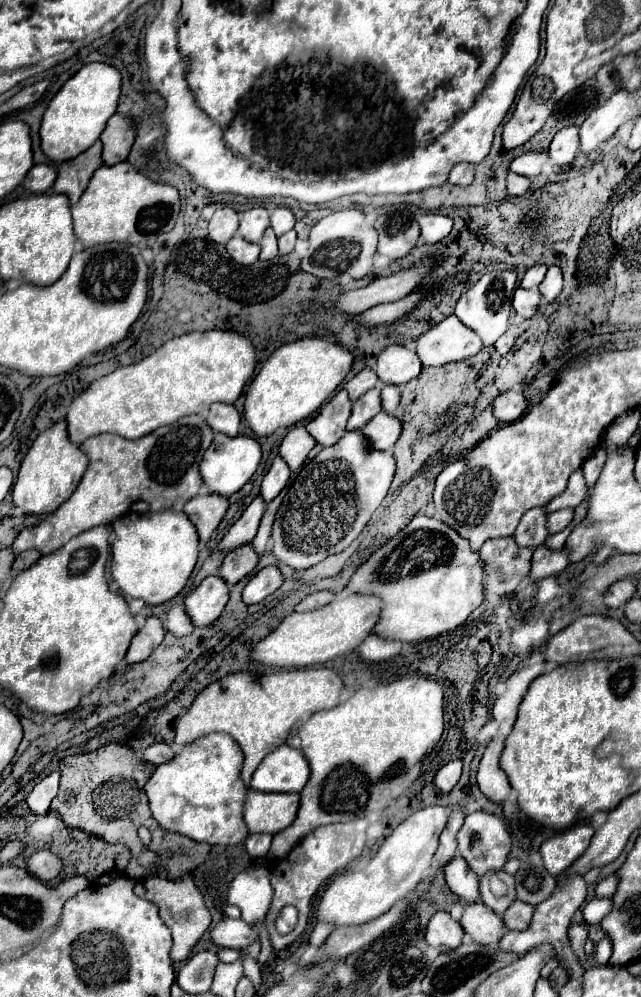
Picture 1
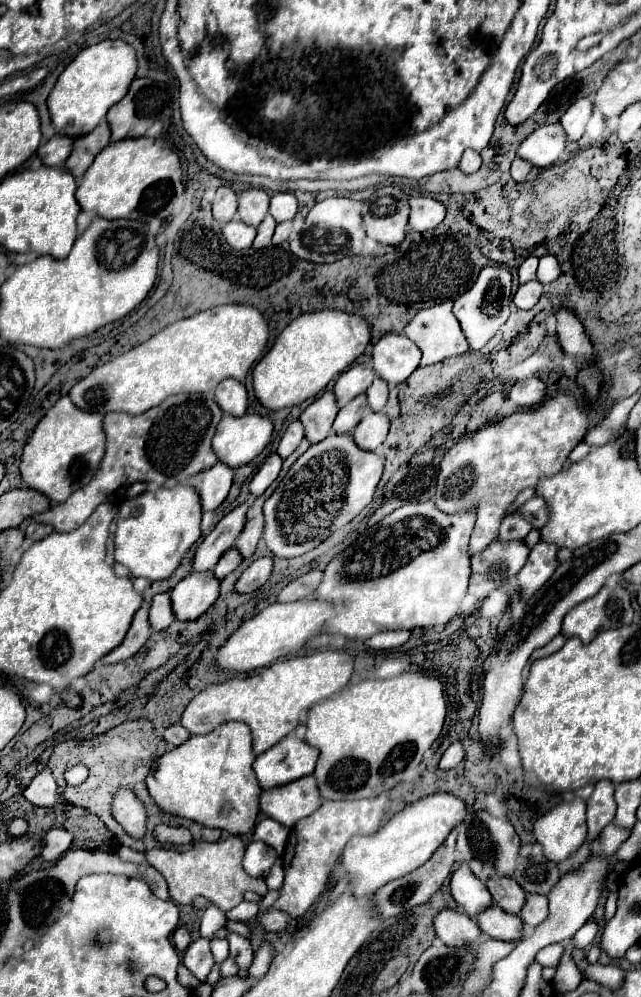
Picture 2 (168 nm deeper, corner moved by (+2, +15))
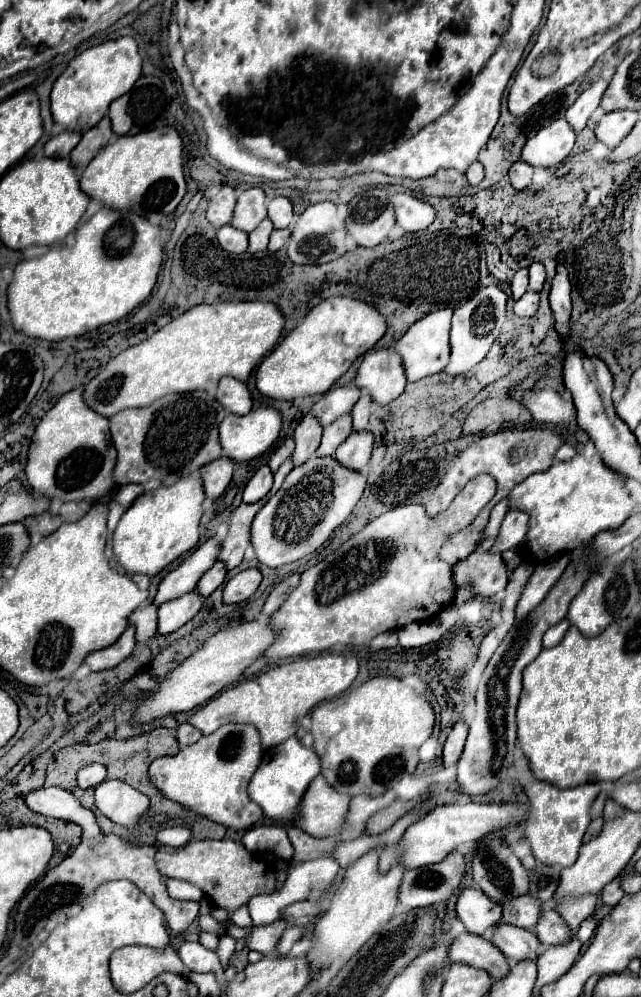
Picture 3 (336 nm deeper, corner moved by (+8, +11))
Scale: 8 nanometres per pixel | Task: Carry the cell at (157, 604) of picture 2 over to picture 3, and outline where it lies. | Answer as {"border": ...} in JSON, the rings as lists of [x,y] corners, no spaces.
{"border":[[[150,603],[132,613],[130,621],[136,625],[136,641],[146,641],[156,635],[156,631],[158,631],[156,611],[158,611],[158,607],[154,603]]]}

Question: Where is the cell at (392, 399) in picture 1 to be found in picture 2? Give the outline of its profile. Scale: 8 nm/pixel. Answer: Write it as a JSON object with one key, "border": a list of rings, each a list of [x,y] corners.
{"border":[[[376,377],[374,383],[366,391],[366,397],[368,397],[368,409],[370,411],[382,411],[382,407],[386,405],[386,397],[388,397],[386,381]]]}

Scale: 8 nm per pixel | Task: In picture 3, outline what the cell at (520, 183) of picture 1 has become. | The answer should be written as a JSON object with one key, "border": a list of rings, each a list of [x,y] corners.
{"border":[[[518,161],[516,165],[512,165],[512,169],[510,169],[510,173],[508,173],[512,187],[514,187],[514,189],[524,189],[524,187],[528,187],[530,181],[532,181],[532,171],[534,171],[534,167],[528,165],[528,163],[524,163],[524,161]]]}

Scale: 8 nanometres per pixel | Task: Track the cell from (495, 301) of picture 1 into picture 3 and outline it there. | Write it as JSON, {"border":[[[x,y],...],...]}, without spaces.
{"border":[[[488,285],[488,287],[478,289],[476,295],[468,299],[466,303],[456,305],[454,317],[452,317],[452,333],[450,333],[452,355],[450,355],[450,363],[444,369],[446,373],[450,375],[466,373],[486,357],[494,339],[500,333],[502,323],[506,321],[506,299],[508,299],[506,293],[498,285]]]}

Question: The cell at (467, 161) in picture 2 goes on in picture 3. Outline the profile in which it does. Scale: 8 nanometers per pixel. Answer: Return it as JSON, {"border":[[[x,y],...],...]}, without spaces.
{"border":[[[476,161],[472,163],[468,169],[466,169],[466,179],[470,185],[478,185],[482,179],[484,179],[484,167]]]}

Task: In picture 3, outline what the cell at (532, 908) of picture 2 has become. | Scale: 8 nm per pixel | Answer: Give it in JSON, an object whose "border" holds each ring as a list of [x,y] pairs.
{"border":[[[550,905],[540,911],[540,921],[534,925],[534,933],[542,945],[560,945],[568,941],[568,925]]]}

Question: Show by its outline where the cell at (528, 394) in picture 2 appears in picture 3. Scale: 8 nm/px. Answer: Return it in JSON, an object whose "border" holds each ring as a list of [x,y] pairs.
{"border":[[[542,387],[542,389],[532,389],[524,395],[524,407],[532,413],[536,421],[542,423],[560,423],[572,429],[578,437],[578,441],[586,443],[588,437],[584,431],[578,431],[576,427],[576,411],[572,401],[564,401],[554,389]]]}

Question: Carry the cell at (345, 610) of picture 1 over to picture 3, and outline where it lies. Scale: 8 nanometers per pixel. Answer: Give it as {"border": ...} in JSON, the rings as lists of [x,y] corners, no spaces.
{"border":[[[250,621],[250,623],[242,623],[236,627],[218,631],[194,655],[190,655],[180,667],[176,667],[162,681],[162,685],[152,693],[152,697],[146,697],[138,705],[138,709],[134,713],[136,723],[148,723],[162,715],[190,711],[190,709],[206,703],[210,697],[214,697],[224,687],[240,681],[244,671],[256,659],[260,659],[264,655],[264,651],[268,649],[268,645],[272,645],[274,639],[276,639],[276,631],[272,629],[272,625],[268,621]]]}

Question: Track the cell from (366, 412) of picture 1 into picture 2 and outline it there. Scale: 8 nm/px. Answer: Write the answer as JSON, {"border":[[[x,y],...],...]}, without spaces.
{"border":[[[360,395],[360,397],[356,397],[350,405],[342,407],[342,409],[338,411],[332,431],[334,431],[334,433],[352,433],[354,427],[362,421],[362,417],[364,417],[366,413],[368,413],[368,411],[366,411],[366,397]]]}

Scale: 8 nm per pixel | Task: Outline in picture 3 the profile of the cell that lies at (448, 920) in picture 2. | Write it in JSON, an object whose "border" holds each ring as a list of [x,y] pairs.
{"border":[[[462,933],[452,939],[448,947],[448,959],[484,969],[494,981],[502,979],[510,969],[500,949],[496,949],[488,939],[472,933]]]}

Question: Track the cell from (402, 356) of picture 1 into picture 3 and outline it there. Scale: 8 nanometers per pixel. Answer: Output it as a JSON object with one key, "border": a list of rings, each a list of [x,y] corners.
{"border":[[[386,347],[368,351],[358,367],[356,385],[364,389],[378,405],[386,405],[396,399],[406,387],[404,367],[400,365],[400,355],[396,349]]]}

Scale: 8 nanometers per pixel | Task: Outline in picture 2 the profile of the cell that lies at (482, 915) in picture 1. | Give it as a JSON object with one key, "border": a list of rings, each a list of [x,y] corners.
{"border":[[[492,905],[490,909],[486,909],[486,913],[480,913],[478,925],[488,937],[500,941],[520,941],[524,935],[522,919],[518,915],[506,913],[498,905]]]}

